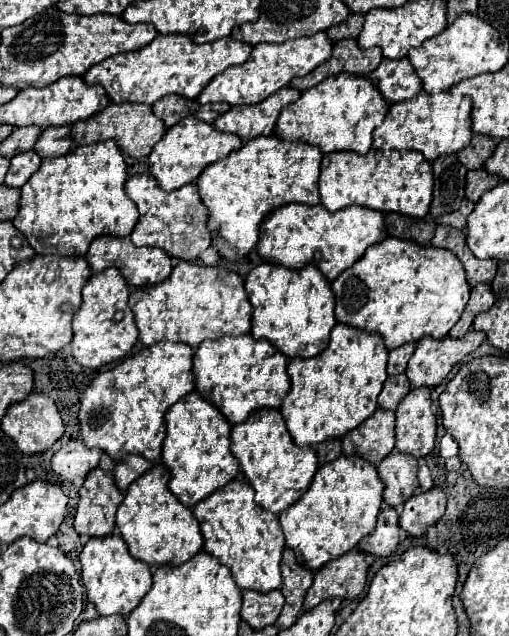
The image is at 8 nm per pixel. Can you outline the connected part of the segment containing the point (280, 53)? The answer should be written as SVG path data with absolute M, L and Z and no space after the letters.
M315 33L311 37L289 39L285 43L259 43L253 47L249 59L241 65L233 65L221 75L213 77L205 91L197 97L201 105L207 103L229 103L229 105L253 105L261 103L281 87L285 87L293 77L303 77L319 67L323 61L331 57L333 43L325 37L325 33Z

